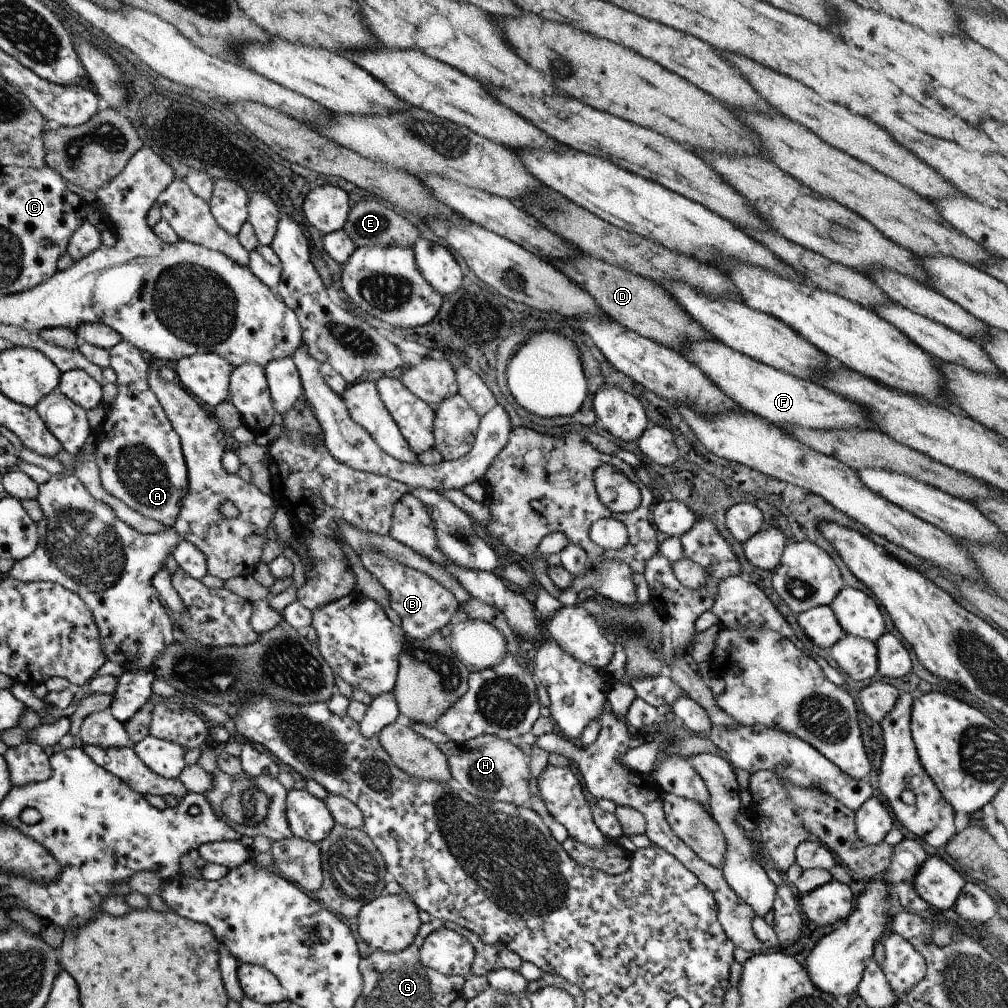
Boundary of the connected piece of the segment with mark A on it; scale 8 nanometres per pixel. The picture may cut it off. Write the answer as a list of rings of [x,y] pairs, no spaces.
[[[122,341],[109,351],[110,367],[114,369],[118,380],[118,396],[109,404],[105,420],[94,433],[96,464],[100,468],[102,488],[126,506],[134,508],[146,518],[160,522],[164,527],[174,527],[177,523],[184,500],[189,494],[189,468],[185,461],[184,450],[180,448],[180,438],[172,422],[166,418],[165,408],[150,389],[149,366],[147,357],[132,344]]]

